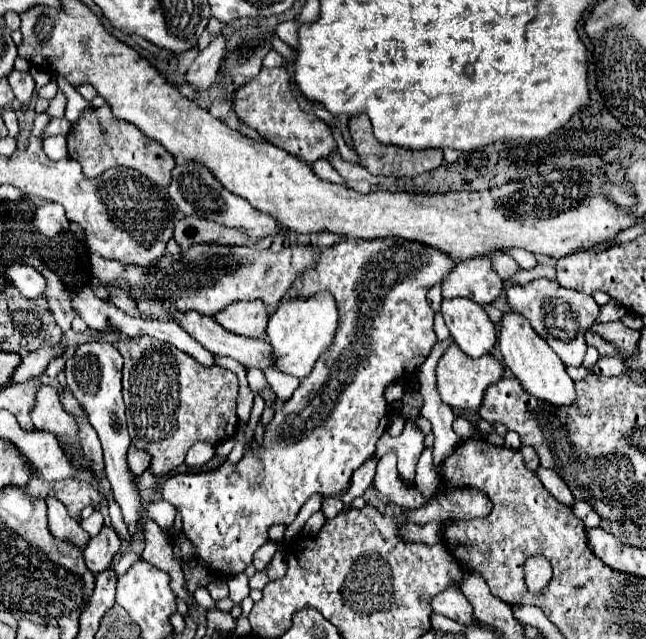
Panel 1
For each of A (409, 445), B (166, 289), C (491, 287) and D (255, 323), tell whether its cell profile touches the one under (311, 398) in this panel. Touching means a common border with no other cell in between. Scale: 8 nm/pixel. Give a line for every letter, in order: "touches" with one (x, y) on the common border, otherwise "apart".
A: touches (376, 442)
B: touches (313, 265)
C: touches (449, 273)
D: apart

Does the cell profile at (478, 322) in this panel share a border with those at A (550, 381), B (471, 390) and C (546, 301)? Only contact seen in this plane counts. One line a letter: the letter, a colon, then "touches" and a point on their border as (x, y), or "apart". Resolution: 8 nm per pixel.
A: touches (497, 333)
B: touches (465, 352)
C: apart

